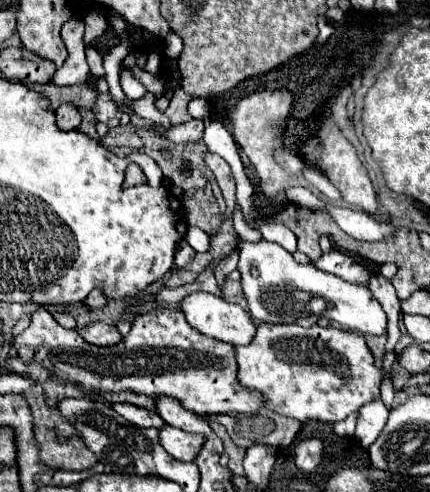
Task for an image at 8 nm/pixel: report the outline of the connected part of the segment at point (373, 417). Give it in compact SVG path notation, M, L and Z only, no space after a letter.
M370 402L368 406L360 408L356 424L356 440L364 448L368 448L382 432L386 420L388 420L388 410L382 406L382 402Z

